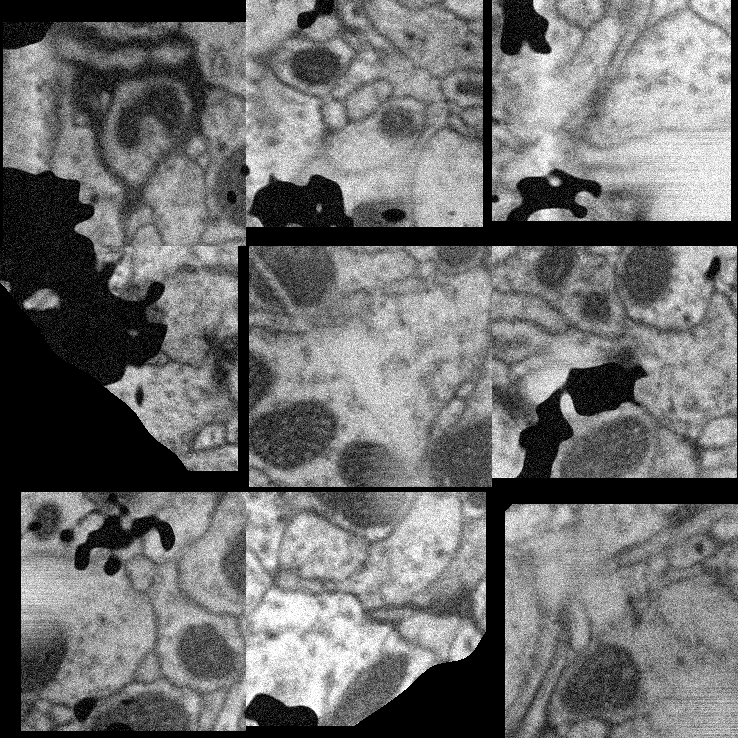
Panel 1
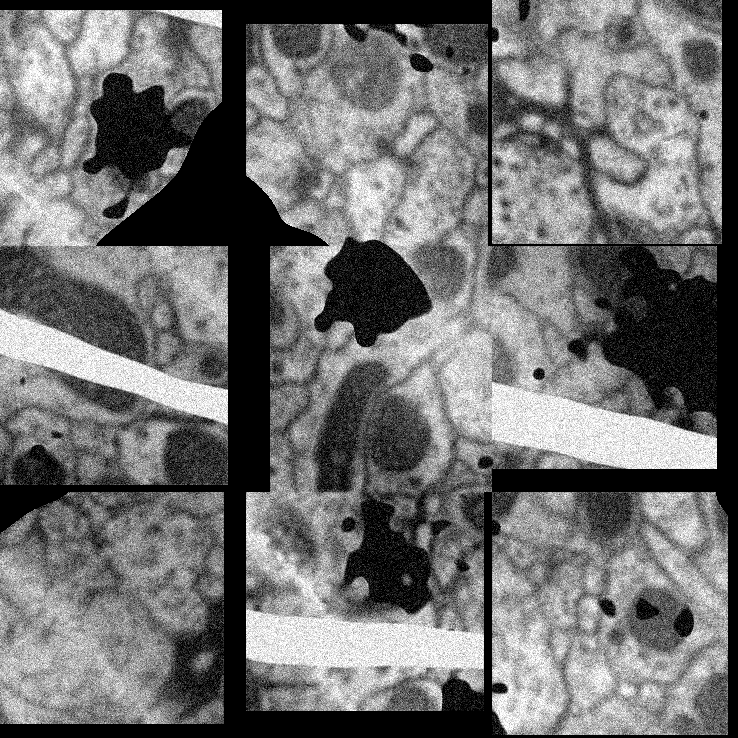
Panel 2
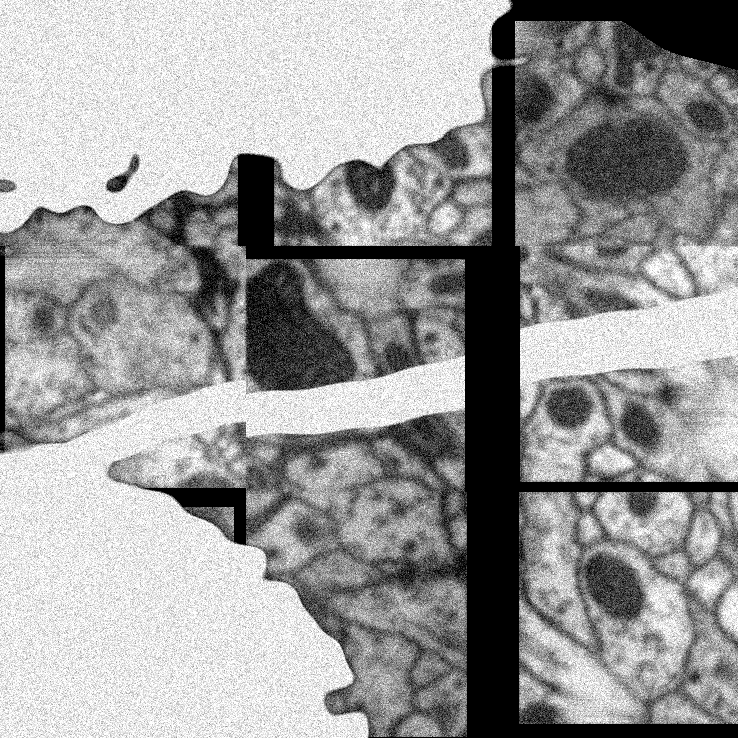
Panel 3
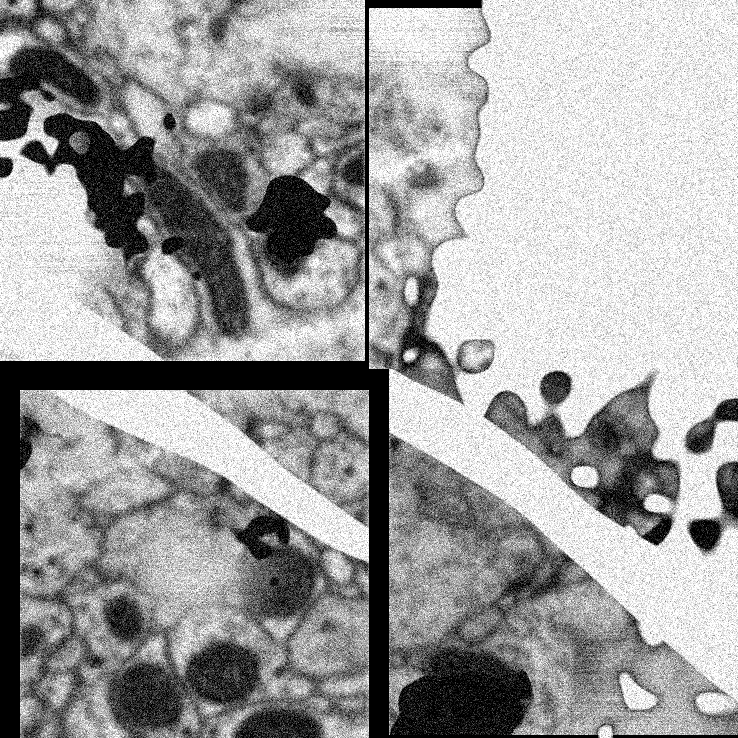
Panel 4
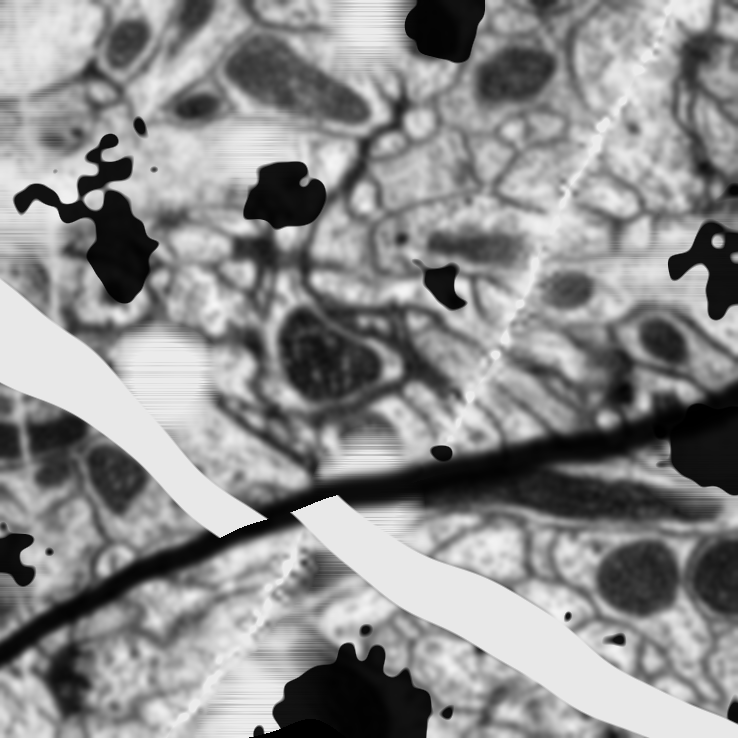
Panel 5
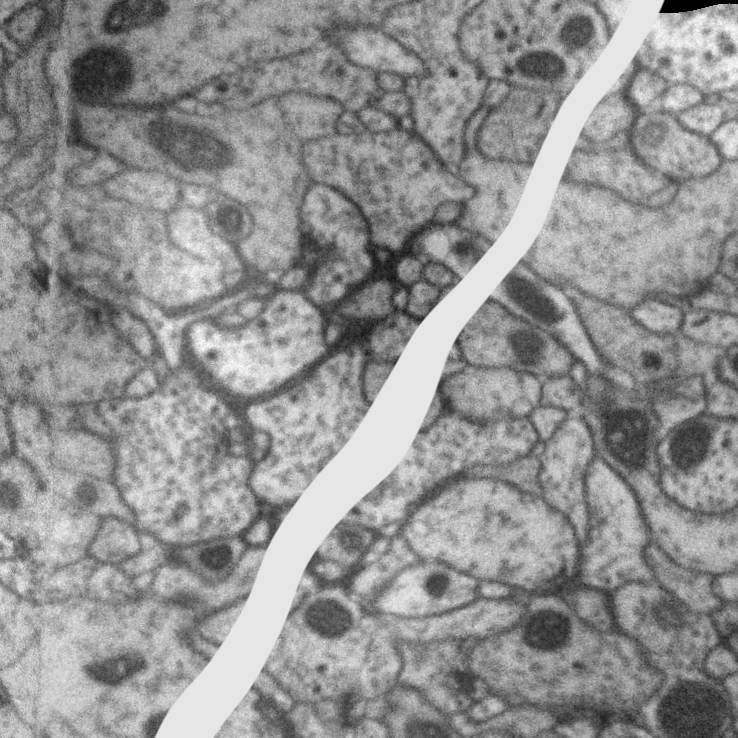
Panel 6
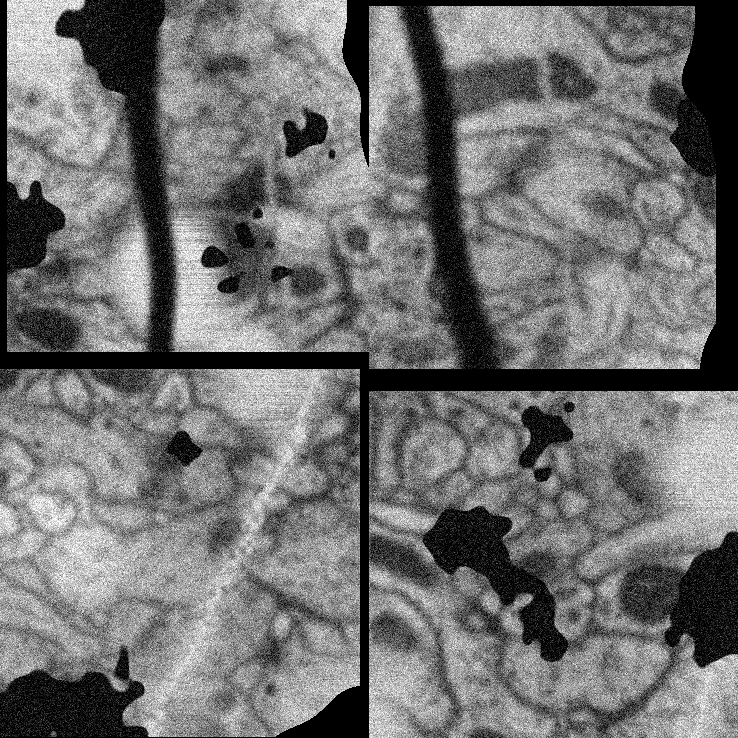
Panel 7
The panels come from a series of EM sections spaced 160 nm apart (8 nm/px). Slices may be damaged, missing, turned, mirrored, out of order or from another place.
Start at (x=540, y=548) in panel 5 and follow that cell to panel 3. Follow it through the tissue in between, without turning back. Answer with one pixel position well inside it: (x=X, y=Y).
(x=429, y=667)

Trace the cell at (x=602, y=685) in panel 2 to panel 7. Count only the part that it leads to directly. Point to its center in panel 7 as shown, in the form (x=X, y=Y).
(x=319, y=636)

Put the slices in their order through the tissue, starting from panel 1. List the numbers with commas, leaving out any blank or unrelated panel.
1, 4, 6, 7, 2, 3, 5

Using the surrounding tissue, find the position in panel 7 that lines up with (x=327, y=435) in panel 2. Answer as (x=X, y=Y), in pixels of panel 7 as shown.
(x=418, y=568)

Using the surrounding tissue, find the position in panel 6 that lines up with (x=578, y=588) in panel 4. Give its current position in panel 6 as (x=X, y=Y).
(x=236, y=337)

